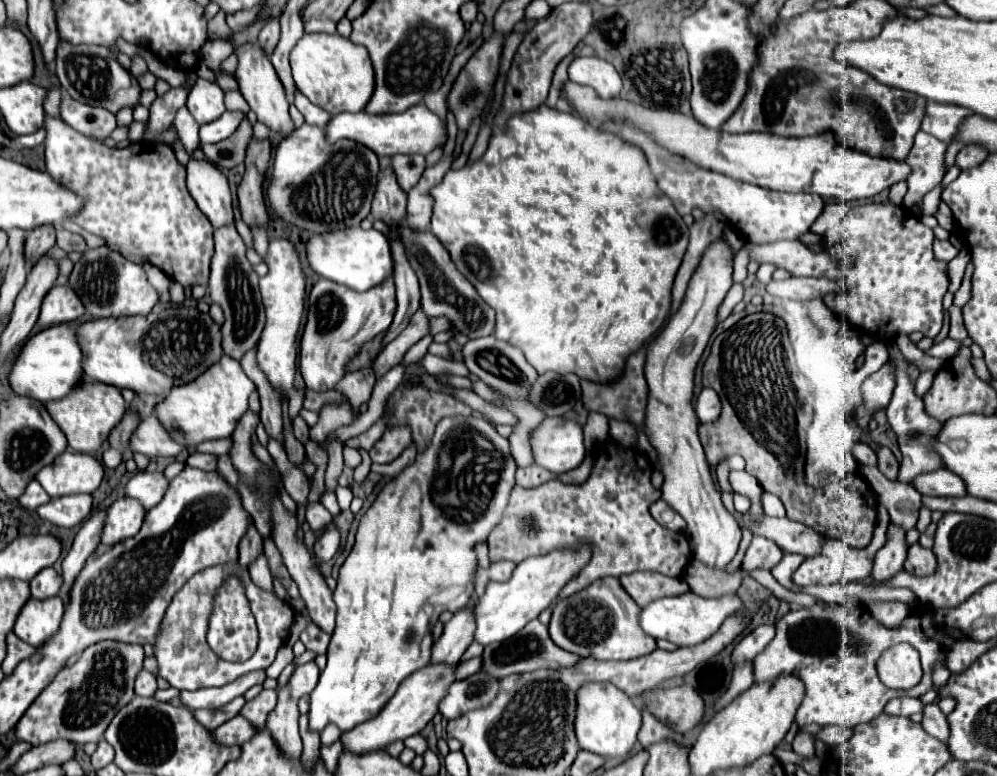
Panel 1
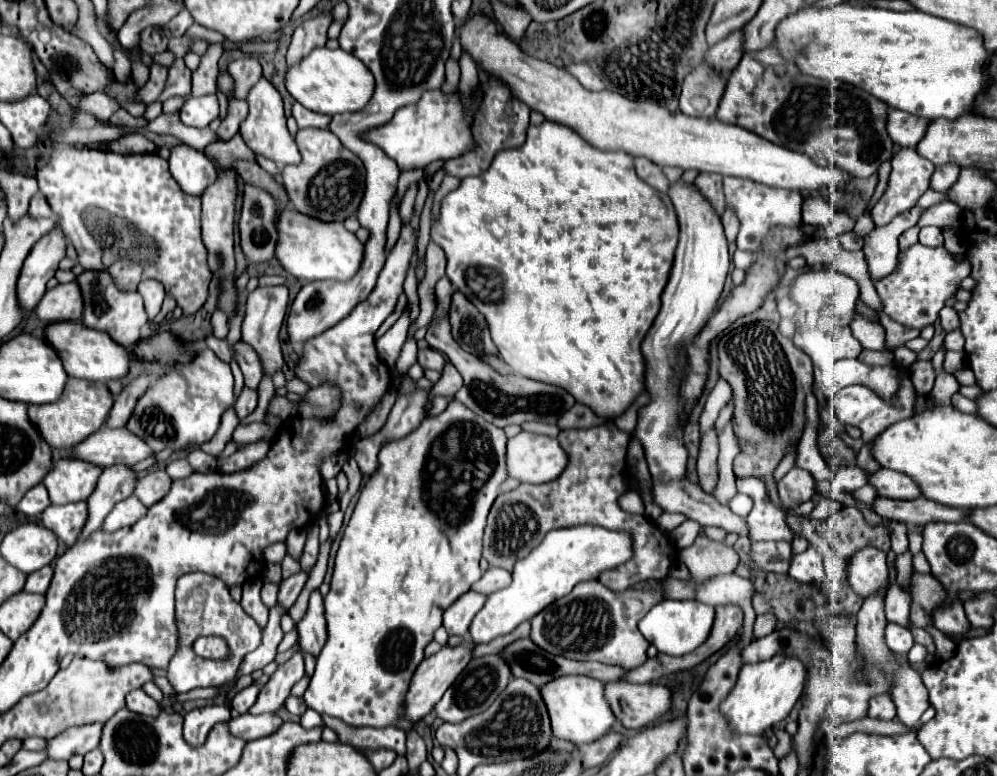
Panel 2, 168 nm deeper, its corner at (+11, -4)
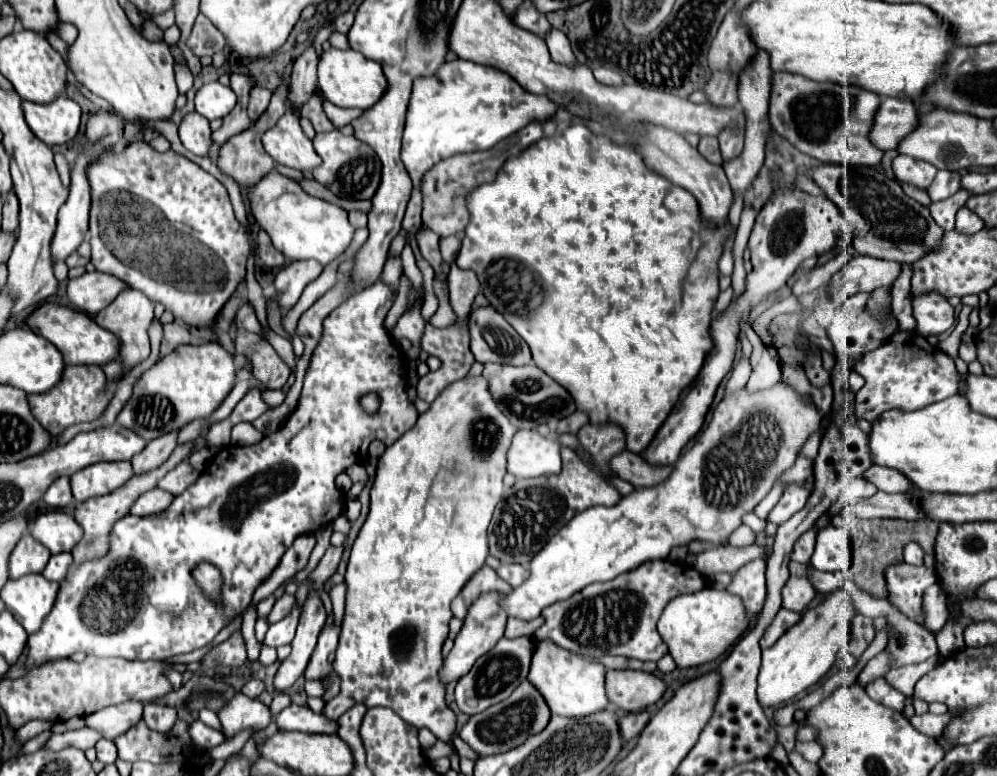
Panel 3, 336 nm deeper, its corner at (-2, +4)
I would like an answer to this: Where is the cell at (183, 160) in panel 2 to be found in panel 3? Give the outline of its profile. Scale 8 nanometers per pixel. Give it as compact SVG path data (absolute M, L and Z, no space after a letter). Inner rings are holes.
M188 112L180 122L180 140L196 156L206 156L210 146L210 124L198 112Z

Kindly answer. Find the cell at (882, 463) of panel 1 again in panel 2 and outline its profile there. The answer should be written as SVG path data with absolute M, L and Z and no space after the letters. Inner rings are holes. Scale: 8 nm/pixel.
M909 376L905 378L905 382L901 384L899 392L897 392L897 404L887 404L883 402L877 394L873 394L870 388L861 384L854 384L843 388L839 392L839 398L835 402L835 412L838 420L843 425L851 425L859 428L862 432L862 440L864 443L872 442L883 430L887 430L891 424L895 424L895 420L901 418L909 418L913 414L913 404L915 404L915 390L911 386Z

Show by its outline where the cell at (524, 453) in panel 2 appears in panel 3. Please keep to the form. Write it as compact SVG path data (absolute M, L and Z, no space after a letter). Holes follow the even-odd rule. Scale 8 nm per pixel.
M518 430L506 452L510 473L506 473L504 481L514 486L518 480L560 472L562 460L558 452L560 444L554 438L540 436L534 430Z

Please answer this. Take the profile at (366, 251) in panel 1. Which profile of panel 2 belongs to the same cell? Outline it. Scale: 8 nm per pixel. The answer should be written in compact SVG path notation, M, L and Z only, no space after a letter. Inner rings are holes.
M291 208L281 212L277 220L279 242L275 248L275 256L281 266L299 280L351 280L361 268L365 256L365 244L357 240L353 232L349 232L341 222L325 224L319 220L309 220L309 216L299 216Z

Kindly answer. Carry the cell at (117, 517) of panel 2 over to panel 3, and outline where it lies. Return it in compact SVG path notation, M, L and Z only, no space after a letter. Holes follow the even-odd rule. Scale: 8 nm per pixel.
M154 488L154 490L142 494L142 496L134 502L130 514L134 514L134 516L158 514L158 512L166 510L166 508L172 504L172 500L174 500L174 496L172 496L170 492L166 492L166 490L162 490L162 488Z

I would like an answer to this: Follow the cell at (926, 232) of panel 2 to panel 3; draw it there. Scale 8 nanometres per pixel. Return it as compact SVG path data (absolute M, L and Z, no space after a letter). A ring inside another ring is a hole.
M958 190L954 196L938 202L938 204L932 204L930 212L932 212L932 218L936 220L936 224L944 230L954 230L956 212L958 212L958 208L962 208L966 204L968 198L970 198L970 192Z

